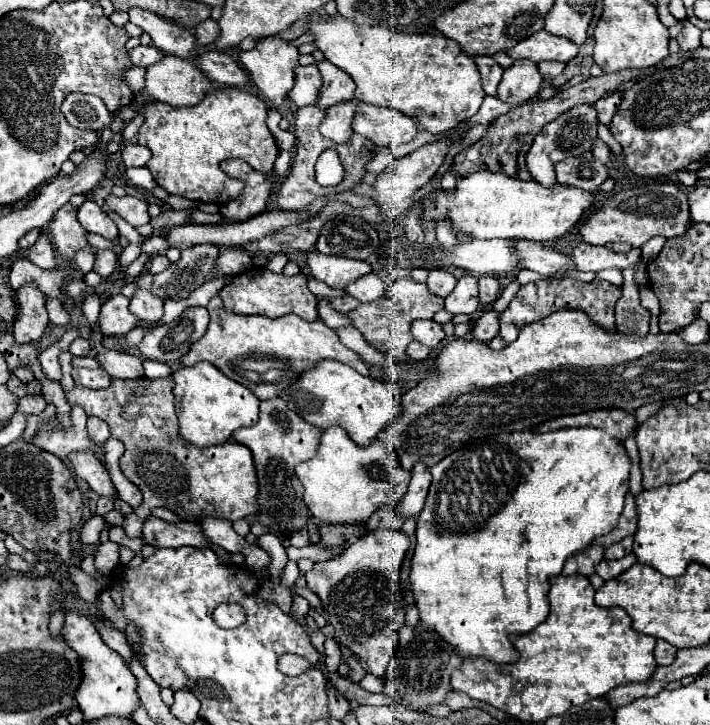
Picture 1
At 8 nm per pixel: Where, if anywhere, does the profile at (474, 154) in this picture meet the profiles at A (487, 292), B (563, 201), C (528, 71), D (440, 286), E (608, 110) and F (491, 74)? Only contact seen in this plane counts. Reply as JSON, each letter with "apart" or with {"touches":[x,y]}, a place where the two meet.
{"A":"apart","B":{"touches":[498,172]},"C":{"touches":[524,101]},"D":"apart","E":{"touches":[604,95]},"F":"apart"}

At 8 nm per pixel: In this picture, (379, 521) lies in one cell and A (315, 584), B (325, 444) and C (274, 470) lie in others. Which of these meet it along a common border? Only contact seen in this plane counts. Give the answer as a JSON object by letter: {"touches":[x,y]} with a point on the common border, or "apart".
{"A":{"touches":[384,529]},"B":{"touches":[379,506]},"C":"apart"}

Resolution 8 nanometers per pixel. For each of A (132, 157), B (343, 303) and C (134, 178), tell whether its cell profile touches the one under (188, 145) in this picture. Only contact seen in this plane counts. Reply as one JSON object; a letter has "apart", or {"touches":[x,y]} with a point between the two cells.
{"A":{"touches":[148,148]},"B":"apart","C":{"touches":[152,175]}}

